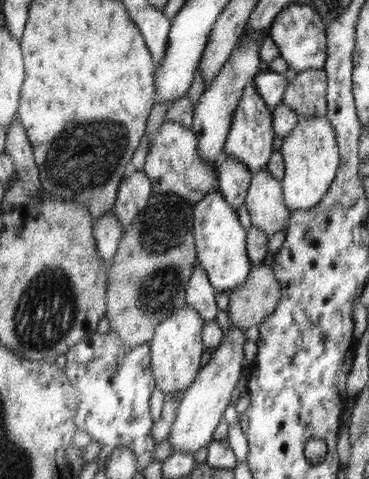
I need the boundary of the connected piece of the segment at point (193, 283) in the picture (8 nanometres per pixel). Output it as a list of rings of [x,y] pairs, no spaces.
[[[199,260],[188,284],[187,305],[197,309],[206,324],[215,320],[221,310],[217,302],[218,291],[208,279],[206,270],[199,265]]]

